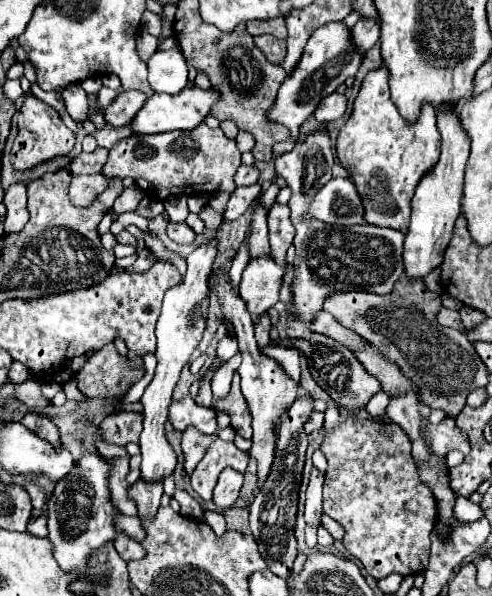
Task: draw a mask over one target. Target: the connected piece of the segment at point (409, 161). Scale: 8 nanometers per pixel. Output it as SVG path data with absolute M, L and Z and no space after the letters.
M385 67L369 71L353 103L353 113L337 137L337 157L363 197L365 221L407 233L413 191L421 177L439 161L439 151L441 135L437 129L435 107L425 103L419 119L407 123L391 101L389 71Z

